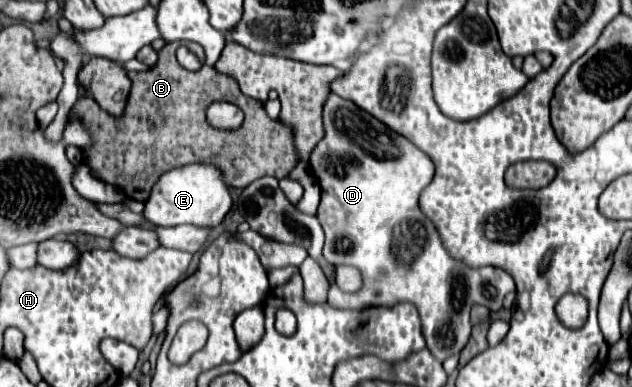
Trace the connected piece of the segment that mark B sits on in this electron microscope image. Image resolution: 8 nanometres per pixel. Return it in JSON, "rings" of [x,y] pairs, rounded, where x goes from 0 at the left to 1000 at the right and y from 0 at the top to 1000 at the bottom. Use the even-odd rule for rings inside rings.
{"rings":[[[291,103],[288,109],[266,109],[250,134],[250,160],[244,176],[237,176],[234,186],[206,186],[203,196],[209,207],[209,233],[206,233],[203,274],[199,274],[199,289],[193,305],[177,305],[161,279],[142,279],[142,253],[127,258],[114,279],[114,289],[123,295],[133,310],[133,320],[142,331],[146,357],[149,357],[149,377],[142,388],[130,393],[133,419],[142,429],[142,439],[149,434],[149,450],[158,465],[165,465],[168,475],[187,481],[203,512],[231,522],[244,475],[250,470],[250,460],[256,450],[263,450],[272,434],[304,424],[304,419],[335,419],[335,424],[348,429],[354,439],[354,460],[361,460],[361,475],[367,486],[389,486],[396,470],[402,470],[415,455],[430,455],[430,460],[446,465],[446,460],[456,460],[462,434],[468,434],[472,393],[468,393],[468,372],[465,372],[462,326],[453,326],[443,310],[424,305],[424,295],[418,284],[418,264],[408,264],[402,253],[386,248],[377,227],[377,212],[367,196],[345,186],[339,171],[329,171],[316,114],[297,109],[297,103],[294,109]],[[282,119],[301,124],[316,150],[316,160],[323,171],[313,186],[291,181],[278,160],[278,124]],[[342,258],[367,264],[386,289],[386,315],[377,336],[342,336],[326,315],[326,279]]]}

